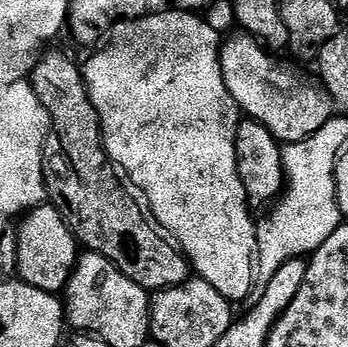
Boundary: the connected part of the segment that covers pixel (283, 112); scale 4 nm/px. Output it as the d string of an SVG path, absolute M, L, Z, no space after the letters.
M236 35L227 37L221 43L220 65L223 84L241 113L266 126L282 144L304 141L331 119L331 113L324 112L324 96L317 85L312 86L294 67L276 62L270 56L272 54L252 36Z

